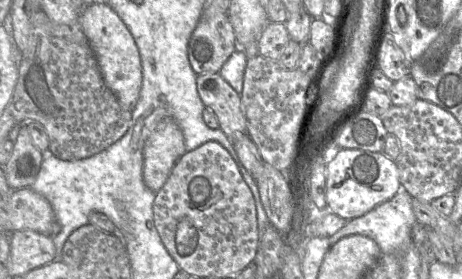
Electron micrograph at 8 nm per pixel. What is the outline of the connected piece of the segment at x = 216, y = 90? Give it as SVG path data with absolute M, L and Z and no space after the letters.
M220 73L199 74L196 84L203 104L214 111L221 130L227 136L236 132L246 133L247 126L241 96Z

